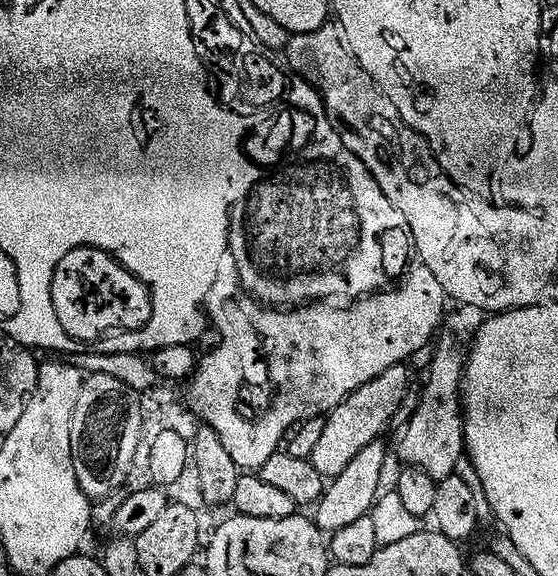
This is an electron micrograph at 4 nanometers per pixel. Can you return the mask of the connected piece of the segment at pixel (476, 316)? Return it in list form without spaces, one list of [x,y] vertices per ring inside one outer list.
[[[466,306],[452,311],[444,319],[434,341],[435,357],[431,360],[431,369],[427,372],[427,385],[423,388],[423,401],[415,408],[407,429],[403,432],[403,441],[399,444],[399,456],[408,468],[424,471],[436,482],[455,475],[457,462],[465,454],[467,435],[463,429],[463,394],[467,374],[467,359],[471,356],[471,345],[475,343],[475,333],[485,316],[478,308]]]

